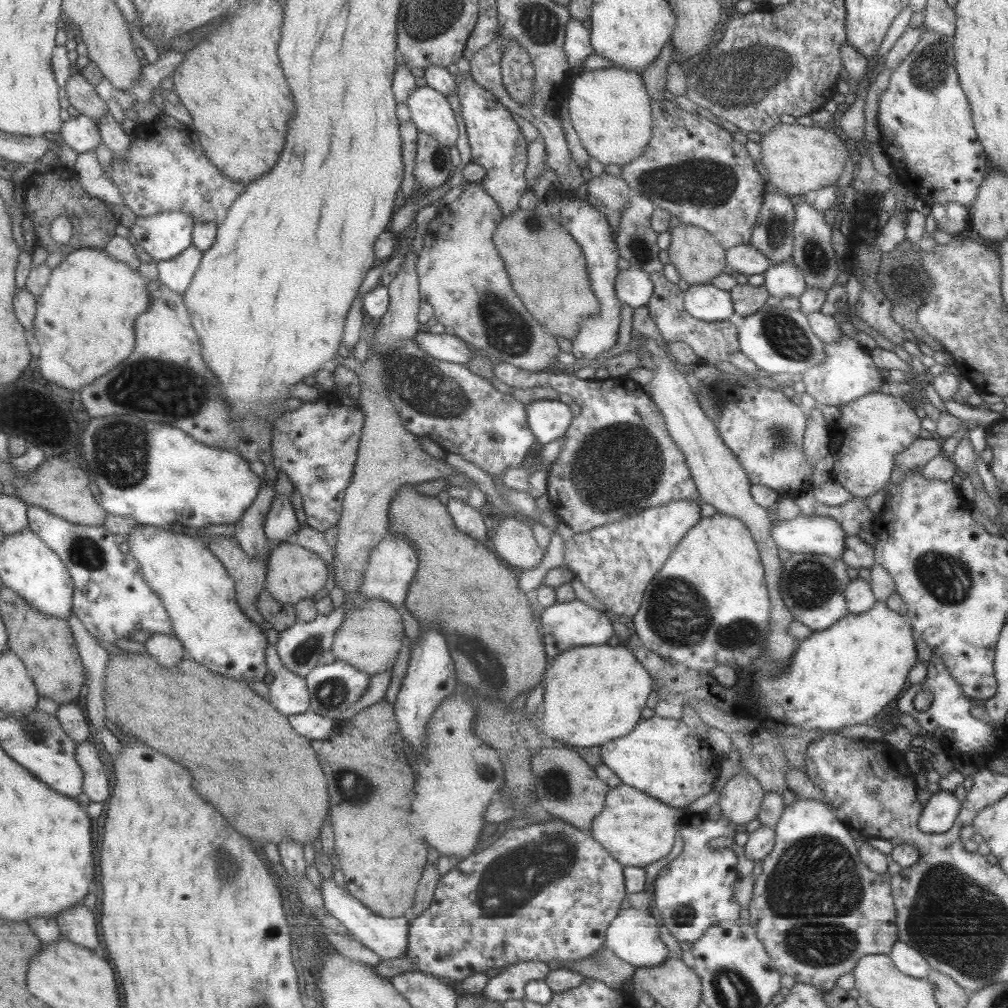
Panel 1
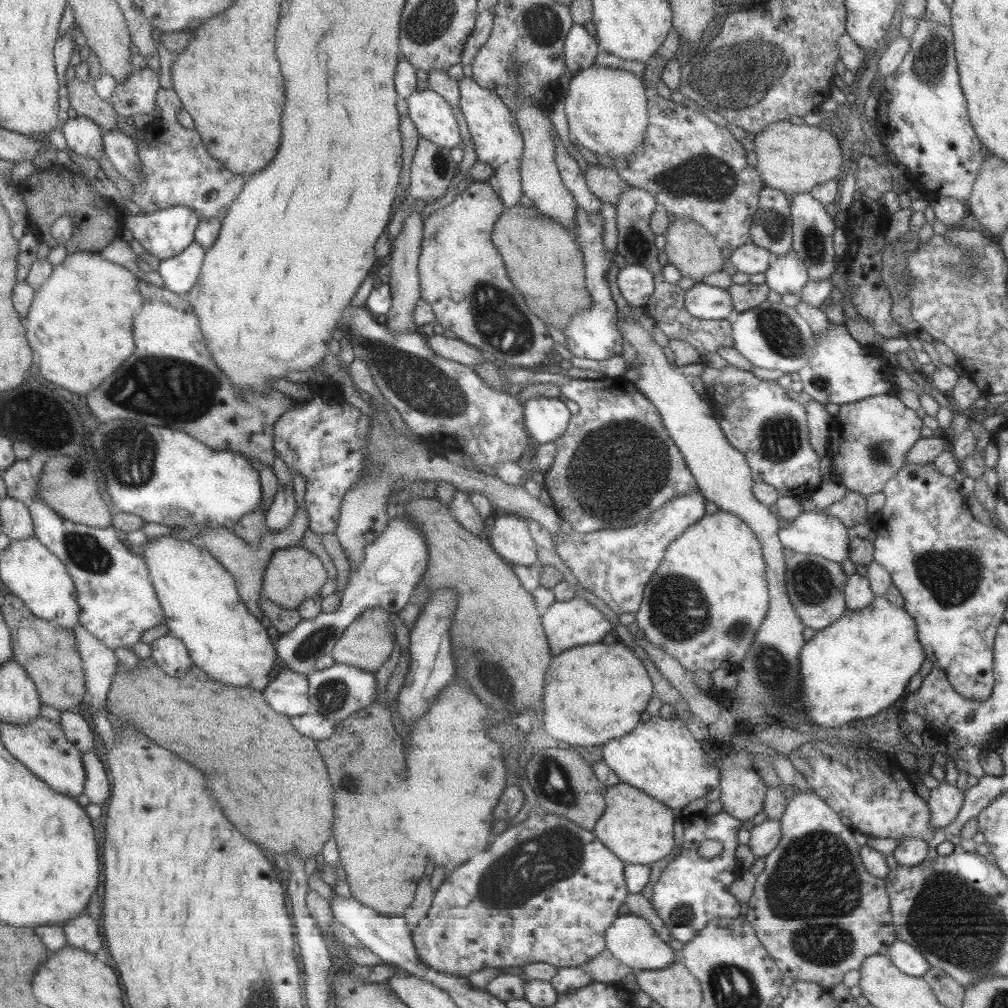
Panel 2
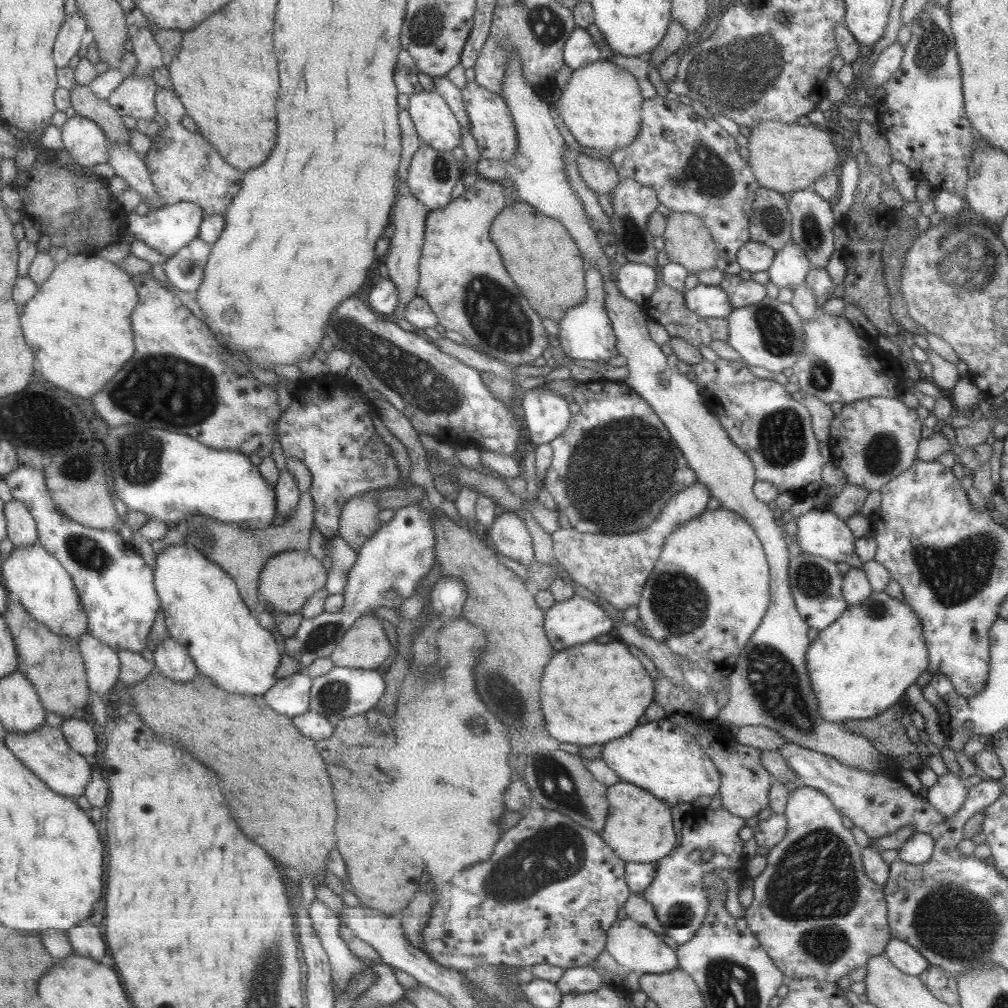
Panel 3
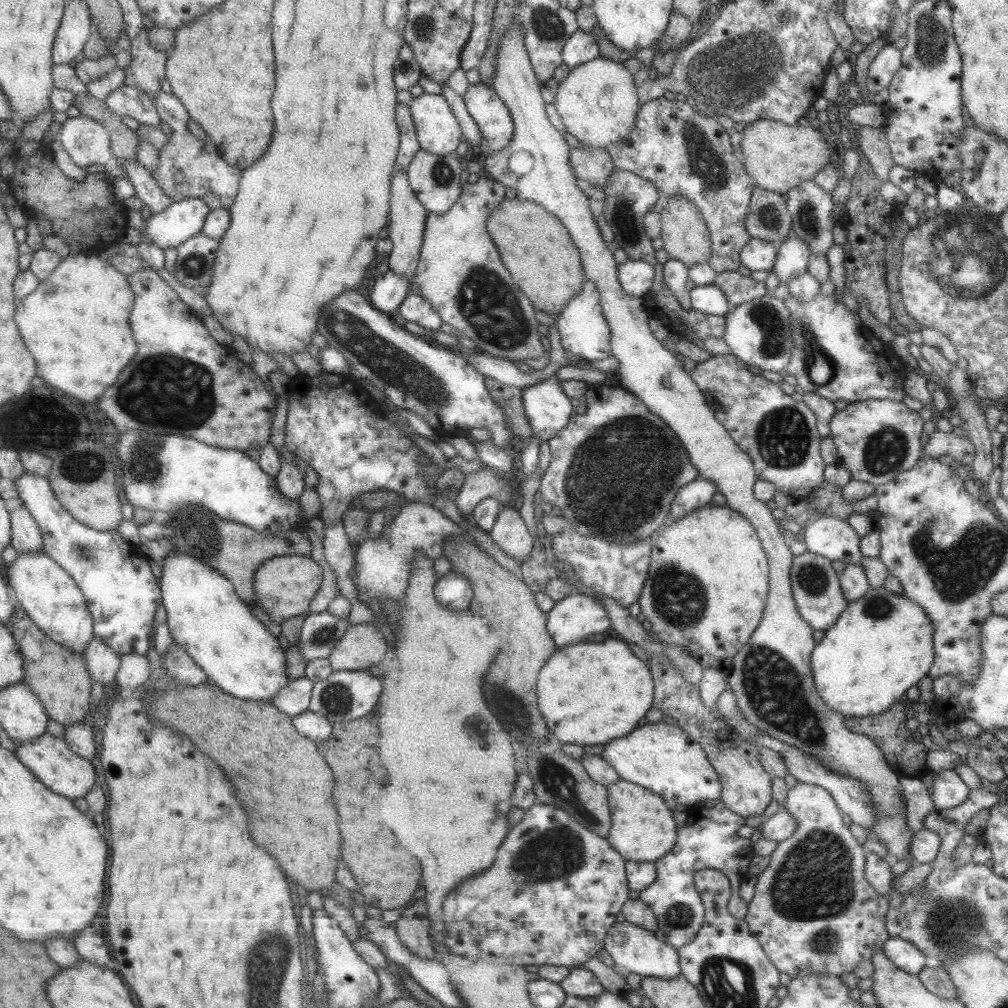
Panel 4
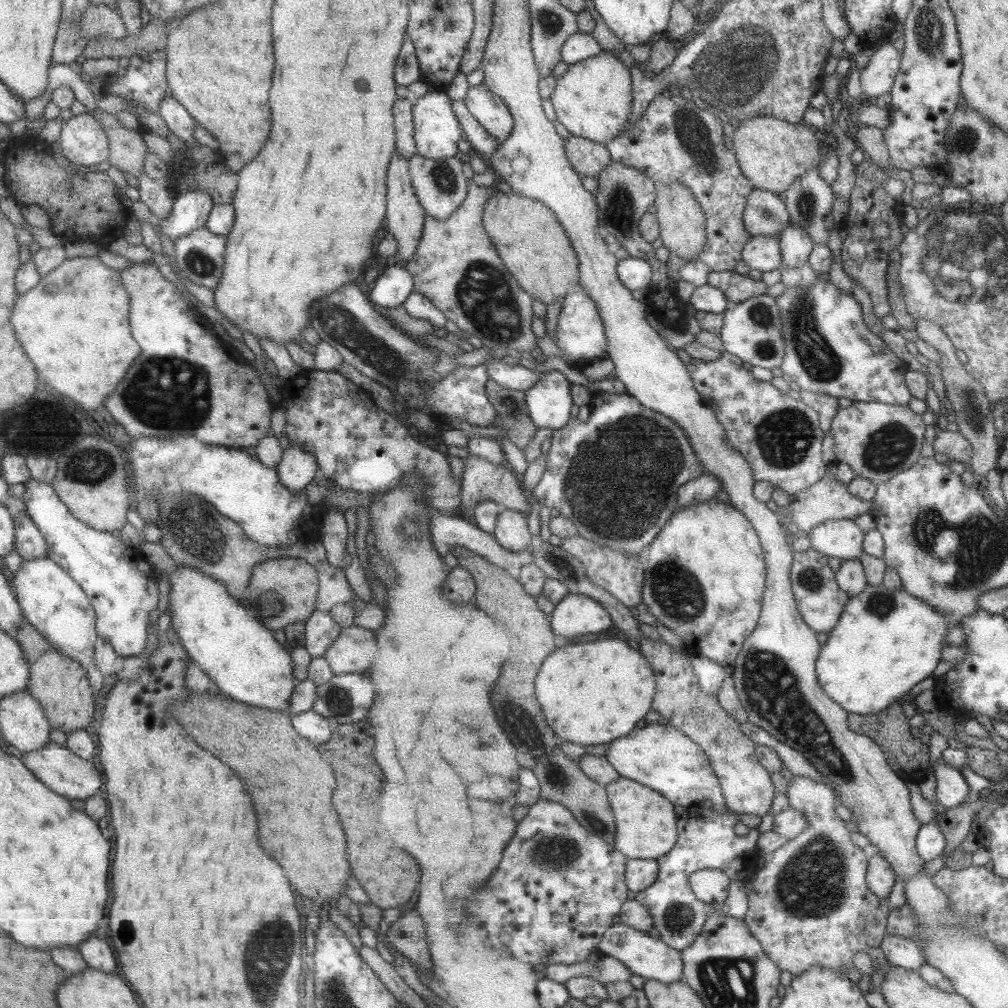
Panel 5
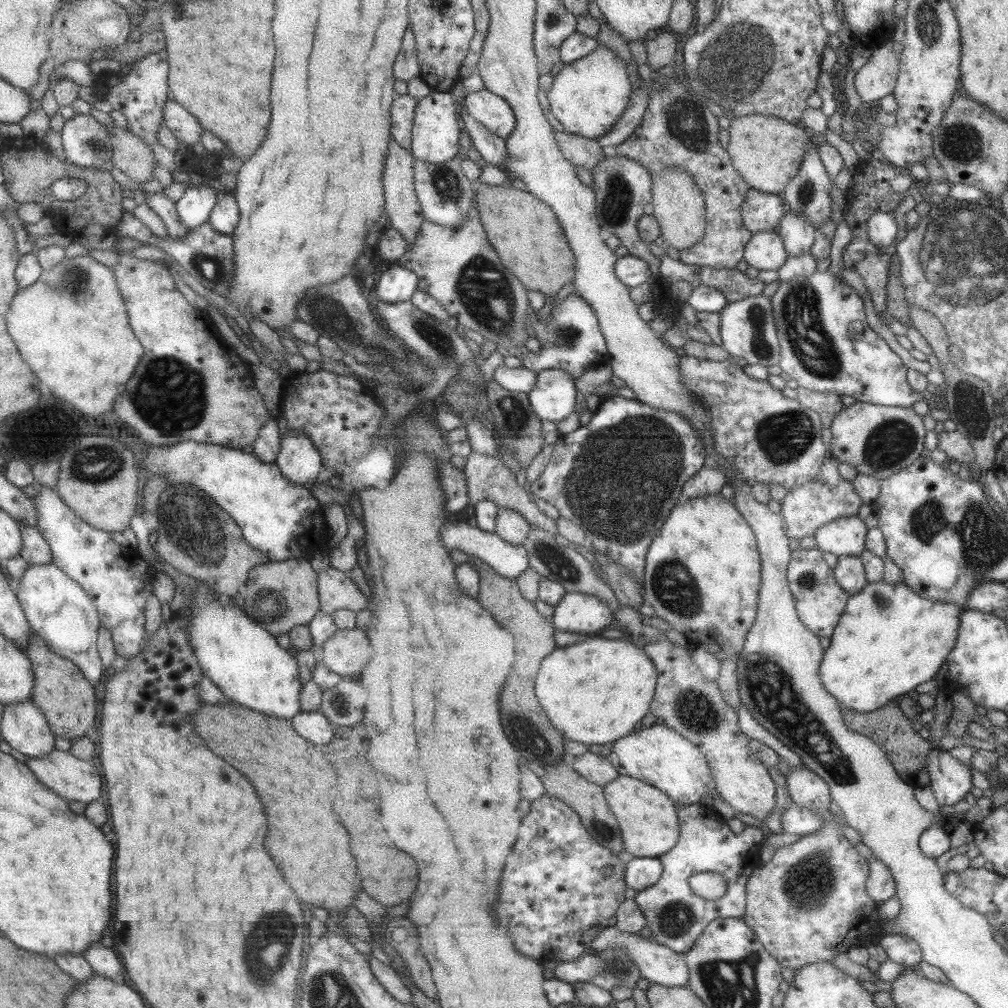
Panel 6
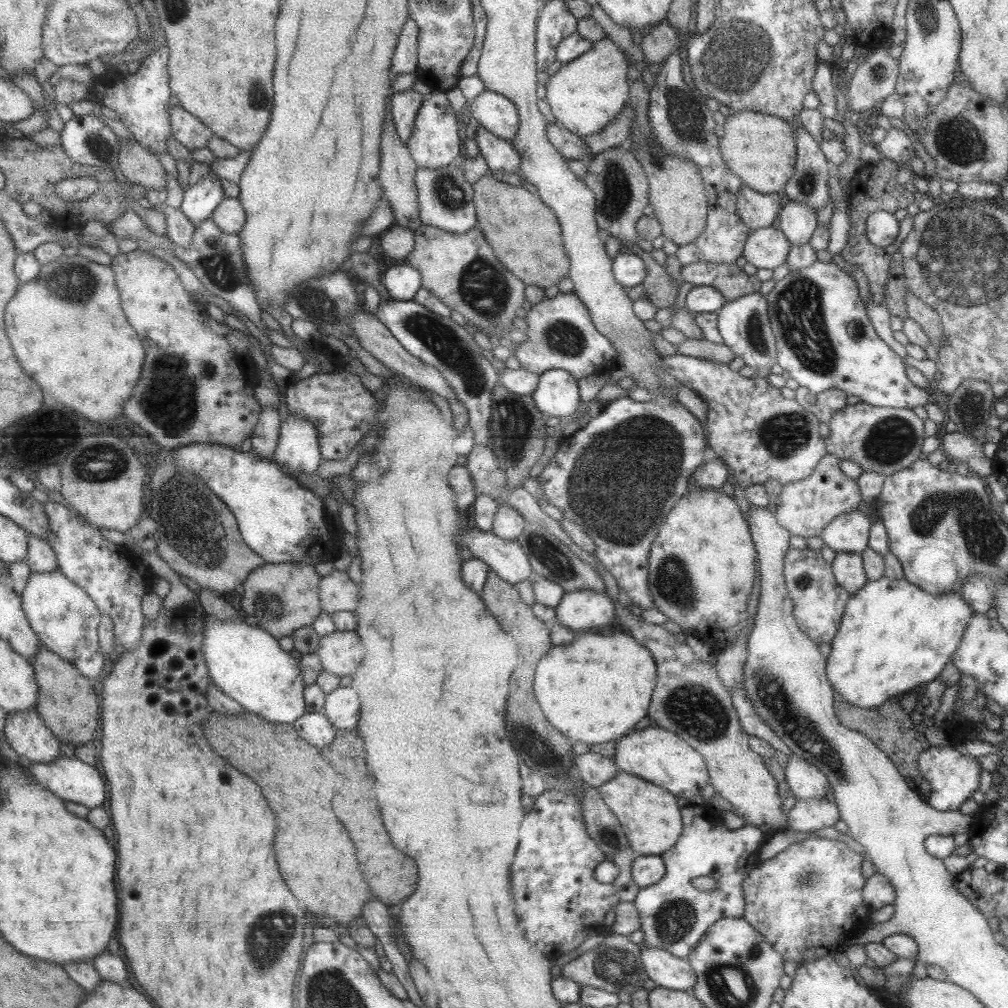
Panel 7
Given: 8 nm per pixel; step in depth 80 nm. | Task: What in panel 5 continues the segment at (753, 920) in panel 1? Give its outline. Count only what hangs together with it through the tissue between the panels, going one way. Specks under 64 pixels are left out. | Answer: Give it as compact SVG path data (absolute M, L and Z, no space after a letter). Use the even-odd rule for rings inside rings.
M793 776L791 782L788 783L787 791L785 792L788 798L789 808L795 808L807 818L806 827L797 836L790 838L781 846L777 848L772 854L767 857L767 862L761 869L758 869L753 876L749 879L753 882L751 891L747 894L748 909L746 910L743 918L744 923L747 925L749 932L759 941L764 955L769 960L772 960L779 968L780 971L787 970L790 974L797 975L805 972L806 968L811 966L822 966L829 970L839 970L846 973L848 966L852 964L854 954L858 952L867 952L870 948L877 948L881 944L883 937L886 935L886 918L890 910L887 898L879 898L875 896L868 888L865 882L865 873L868 865L869 851L864 851L861 848L853 845L849 839L849 830L844 825L844 821L839 819L835 813L835 806L838 800L833 794L833 790L827 785L817 783L809 778L801 776Z

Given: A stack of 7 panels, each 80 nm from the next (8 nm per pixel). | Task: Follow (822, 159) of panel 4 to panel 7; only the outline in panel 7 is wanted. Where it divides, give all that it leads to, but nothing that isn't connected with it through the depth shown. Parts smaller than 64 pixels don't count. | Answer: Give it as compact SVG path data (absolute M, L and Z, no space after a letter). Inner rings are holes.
M741 111L732 113L723 124L723 136L719 139L719 152L729 170L737 175L744 186L752 188L761 194L779 193L784 184L794 173L796 161L796 146L794 139L794 122L786 121L776 116L753 111Z

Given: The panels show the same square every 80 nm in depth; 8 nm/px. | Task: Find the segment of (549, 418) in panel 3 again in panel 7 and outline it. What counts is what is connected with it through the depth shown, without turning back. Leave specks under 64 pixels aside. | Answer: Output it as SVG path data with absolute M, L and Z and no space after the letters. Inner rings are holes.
M560 369L539 375L537 386L530 395L537 410L545 418L556 416L559 419L569 419L580 401L577 380Z

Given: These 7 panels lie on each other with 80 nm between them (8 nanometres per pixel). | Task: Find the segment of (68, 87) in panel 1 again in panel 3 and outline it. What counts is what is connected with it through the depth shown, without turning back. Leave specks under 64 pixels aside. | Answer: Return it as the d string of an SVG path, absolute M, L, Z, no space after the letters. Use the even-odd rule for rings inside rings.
M75 85L70 88L70 106L77 115L92 120L103 131L109 143L128 143L129 133L121 122L121 117L106 101L97 98L88 85Z

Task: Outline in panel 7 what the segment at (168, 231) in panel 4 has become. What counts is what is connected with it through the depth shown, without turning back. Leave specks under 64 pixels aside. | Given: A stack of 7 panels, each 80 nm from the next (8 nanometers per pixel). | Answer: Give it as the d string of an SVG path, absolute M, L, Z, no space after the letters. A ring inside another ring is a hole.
M208 171L203 179L182 191L179 209L194 226L209 218L213 209L222 201L223 191L218 179L213 172Z

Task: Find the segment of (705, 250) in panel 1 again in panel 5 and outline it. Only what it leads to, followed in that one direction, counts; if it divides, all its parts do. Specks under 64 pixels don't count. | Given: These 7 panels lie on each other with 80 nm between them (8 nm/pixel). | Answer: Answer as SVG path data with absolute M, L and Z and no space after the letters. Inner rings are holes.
M672 182L671 184L656 185L654 204L652 211L656 216L659 225L659 237L663 243L663 247L673 254L681 258L684 262L694 260L705 245L706 236L706 218L704 212L699 206L697 200L693 198L682 184Z

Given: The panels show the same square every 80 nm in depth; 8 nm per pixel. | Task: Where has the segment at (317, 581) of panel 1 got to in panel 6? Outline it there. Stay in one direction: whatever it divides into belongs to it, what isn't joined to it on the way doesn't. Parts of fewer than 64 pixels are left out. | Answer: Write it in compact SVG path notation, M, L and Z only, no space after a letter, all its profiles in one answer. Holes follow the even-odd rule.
M303 558L256 564L241 591L244 610L273 636L285 634L294 626L306 625L319 612L317 579L316 570Z

